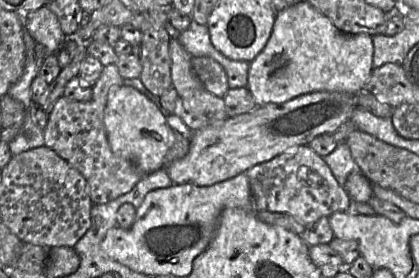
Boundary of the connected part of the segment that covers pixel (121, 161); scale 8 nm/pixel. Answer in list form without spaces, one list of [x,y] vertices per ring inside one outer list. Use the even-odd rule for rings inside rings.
[[[115,64],[103,66],[100,77],[92,86],[92,99],[76,101],[62,96],[50,109],[43,129],[44,146],[52,149],[83,176],[93,204],[108,203],[128,193],[146,175],[133,161],[114,154],[104,127],[108,93],[112,87],[122,85],[123,79]]]

